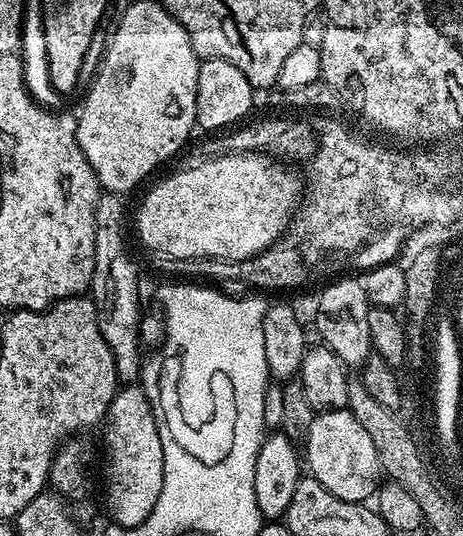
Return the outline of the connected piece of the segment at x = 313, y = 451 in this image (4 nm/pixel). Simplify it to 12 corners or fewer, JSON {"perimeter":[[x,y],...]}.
{"perimeter":[[349,409],[317,414],[309,476],[366,503],[383,472]]}

